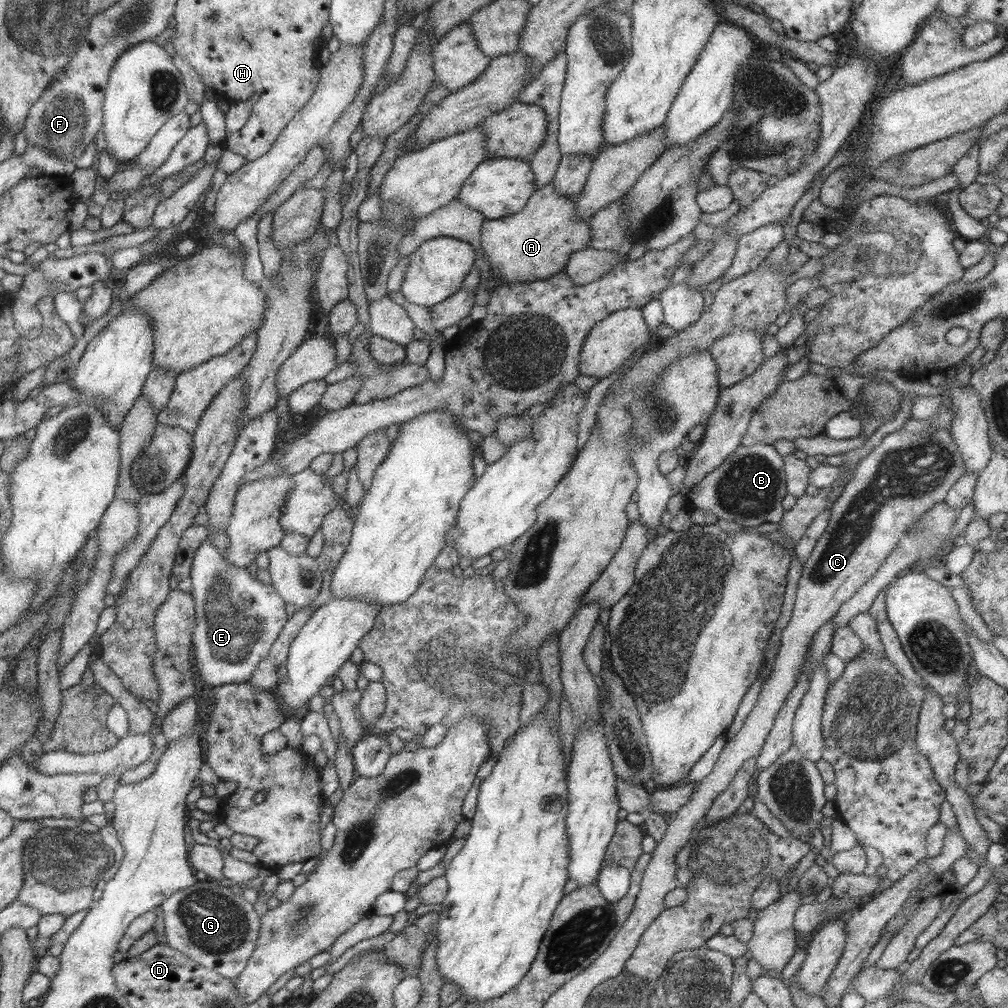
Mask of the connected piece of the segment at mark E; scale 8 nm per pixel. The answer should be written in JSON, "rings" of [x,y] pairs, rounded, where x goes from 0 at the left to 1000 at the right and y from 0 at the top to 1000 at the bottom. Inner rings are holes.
{"rings":[[[203,536],[196,541],[188,560],[188,585],[192,595],[192,624],[190,627],[190,642],[192,643],[192,662],[197,669],[197,675],[207,681],[219,681],[229,678],[245,678],[252,663],[259,654],[266,650],[267,644],[276,627],[279,627],[283,616],[283,597],[268,579],[260,579],[253,571],[249,571],[245,563],[232,563],[219,549],[217,544]]]}

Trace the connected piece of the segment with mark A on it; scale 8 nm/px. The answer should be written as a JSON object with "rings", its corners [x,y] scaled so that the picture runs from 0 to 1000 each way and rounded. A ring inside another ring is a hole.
{"rings":[[[549,182],[532,187],[521,204],[511,212],[496,217],[481,217],[477,223],[477,244],[485,271],[495,280],[541,278],[559,269],[566,251],[585,244],[584,216],[571,217],[574,191],[554,193]]]}

